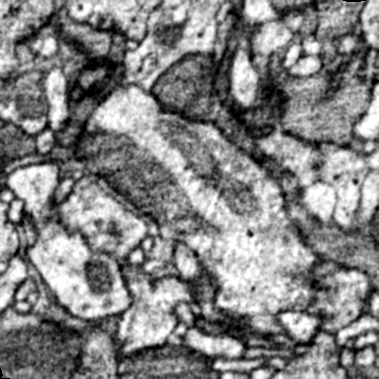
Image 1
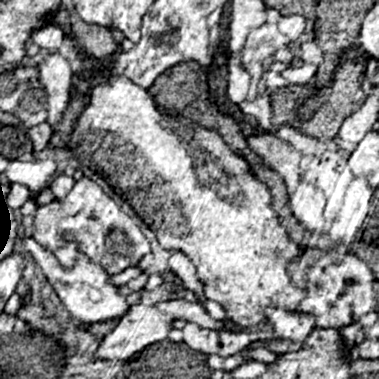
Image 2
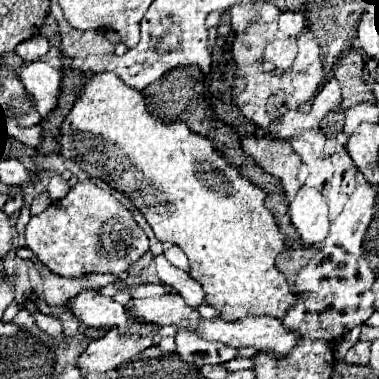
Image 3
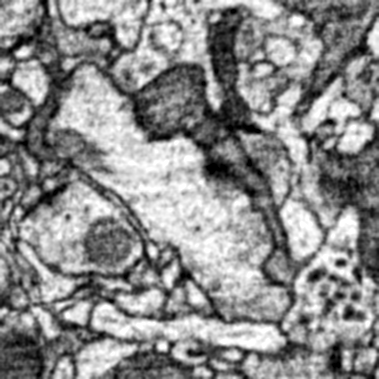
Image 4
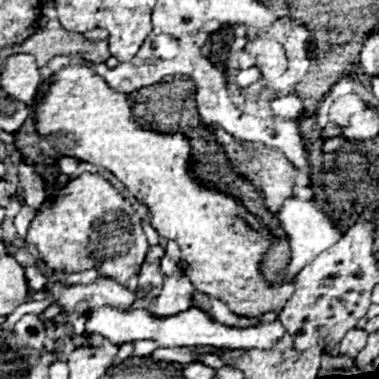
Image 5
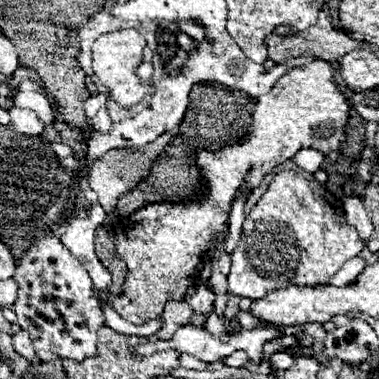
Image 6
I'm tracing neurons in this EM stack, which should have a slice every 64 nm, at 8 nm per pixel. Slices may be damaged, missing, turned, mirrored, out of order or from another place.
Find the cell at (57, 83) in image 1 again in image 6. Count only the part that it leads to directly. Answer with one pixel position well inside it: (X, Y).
(363, 70)

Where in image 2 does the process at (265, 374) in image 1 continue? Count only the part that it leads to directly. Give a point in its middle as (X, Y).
(247, 370)

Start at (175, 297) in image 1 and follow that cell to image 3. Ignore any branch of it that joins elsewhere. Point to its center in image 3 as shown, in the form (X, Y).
(107, 353)

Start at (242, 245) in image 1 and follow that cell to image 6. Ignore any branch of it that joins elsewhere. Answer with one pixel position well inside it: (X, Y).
(304, 111)

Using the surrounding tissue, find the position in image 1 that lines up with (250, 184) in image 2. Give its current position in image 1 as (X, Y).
(251, 186)

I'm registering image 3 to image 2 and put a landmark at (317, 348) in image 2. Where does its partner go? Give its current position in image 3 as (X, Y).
(310, 354)

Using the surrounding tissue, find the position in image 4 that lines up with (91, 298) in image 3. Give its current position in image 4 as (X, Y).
(89, 295)

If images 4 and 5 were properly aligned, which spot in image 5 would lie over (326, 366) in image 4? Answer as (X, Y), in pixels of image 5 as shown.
(317, 352)

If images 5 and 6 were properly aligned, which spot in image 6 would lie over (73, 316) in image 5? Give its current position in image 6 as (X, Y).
(306, 322)

